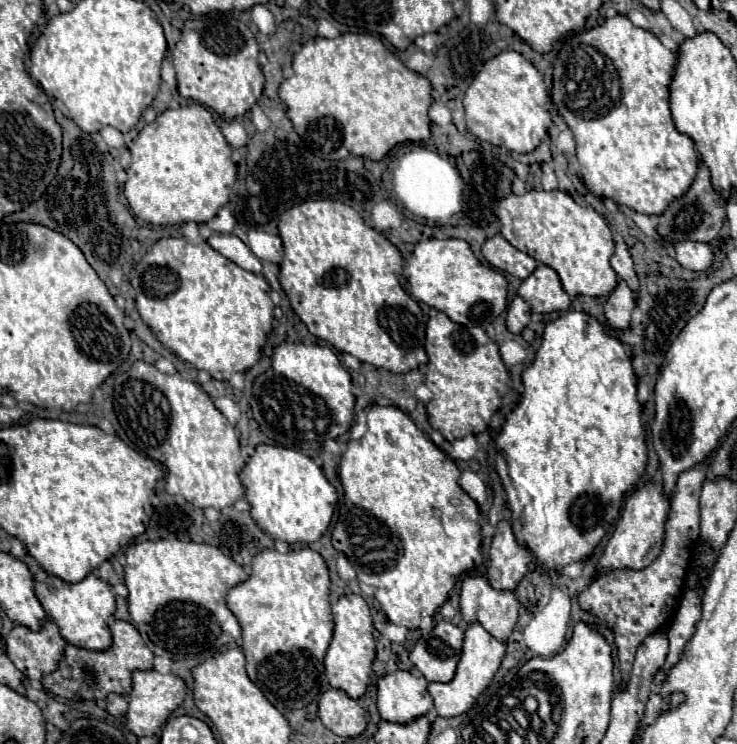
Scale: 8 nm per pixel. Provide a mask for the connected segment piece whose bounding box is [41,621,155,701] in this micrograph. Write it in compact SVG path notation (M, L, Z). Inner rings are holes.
M113 621L109 629L113 635L113 643L105 651L89 651L89 649L81 649L67 643L57 669L41 679L43 689L73 701L99 701L99 699L105 699L109 693L129 695L133 689L131 673L137 669L153 669L155 655L151 653L151 649L145 645L143 637L131 623ZM65 653L67 653L67 661L65 661Z

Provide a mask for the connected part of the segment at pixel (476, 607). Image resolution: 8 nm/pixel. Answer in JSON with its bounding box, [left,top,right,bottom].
[459,577,519,641]

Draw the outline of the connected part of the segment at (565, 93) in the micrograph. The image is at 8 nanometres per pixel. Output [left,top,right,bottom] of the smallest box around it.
[551,15,697,215]

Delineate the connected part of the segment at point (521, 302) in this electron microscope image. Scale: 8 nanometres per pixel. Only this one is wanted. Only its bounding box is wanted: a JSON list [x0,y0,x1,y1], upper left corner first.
[507,295,531,333]

